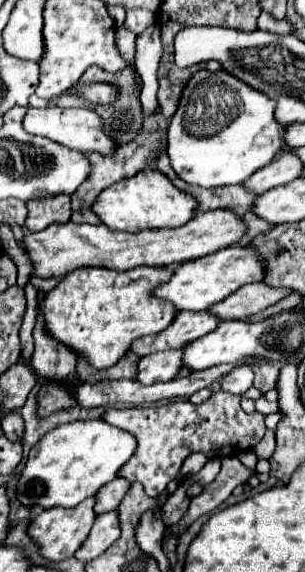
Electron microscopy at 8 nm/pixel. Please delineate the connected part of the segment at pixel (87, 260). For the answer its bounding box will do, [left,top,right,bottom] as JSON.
[25,210,245,278]

